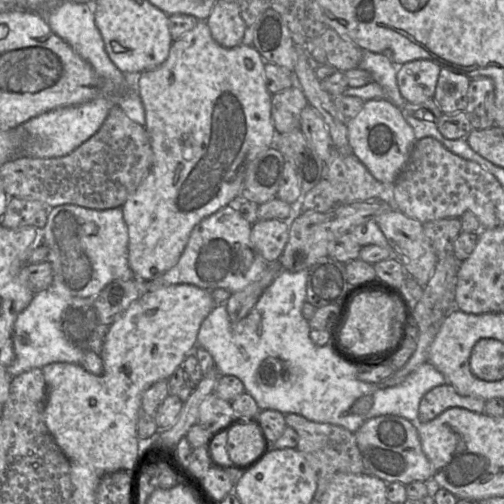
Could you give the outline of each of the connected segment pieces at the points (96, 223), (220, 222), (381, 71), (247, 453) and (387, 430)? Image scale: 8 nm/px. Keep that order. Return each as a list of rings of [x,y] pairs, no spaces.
[[[64,204],[50,208],[40,237],[48,246],[47,261],[53,270],[53,280],[48,290],[60,295],[95,297],[115,280],[135,278],[128,262],[129,236],[122,207],[95,210]]]
[[[227,205],[202,219],[191,231],[178,262],[161,276],[142,281],[147,289],[173,284],[190,284],[207,290],[222,288],[231,294],[254,282],[268,263],[254,251],[251,240],[252,224],[245,220],[235,206]]]
[[[363,50],[363,57],[358,67],[371,74],[372,81],[383,88],[386,99],[396,105],[400,111],[405,108],[408,101],[401,95],[398,88],[397,66],[384,54]]]
[[[254,424],[236,425],[228,432],[227,453],[234,465],[246,465],[262,447],[262,437]]]
[[[381,415],[365,421],[354,434],[366,473],[386,483],[400,482],[404,485],[432,479],[432,466],[422,450],[417,423],[396,415]]]

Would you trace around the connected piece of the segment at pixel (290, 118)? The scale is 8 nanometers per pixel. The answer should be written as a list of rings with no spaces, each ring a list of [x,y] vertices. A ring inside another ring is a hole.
[[[297,84],[273,94],[271,117],[275,130],[281,134],[300,128],[300,114],[307,105],[308,101]]]

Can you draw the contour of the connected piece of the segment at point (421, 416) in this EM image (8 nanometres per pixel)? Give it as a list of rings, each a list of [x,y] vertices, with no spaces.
[[[443,384],[432,388],[422,397],[419,404],[418,422],[429,422],[452,407],[484,413],[485,403],[486,401],[480,398],[462,396],[451,385]]]

